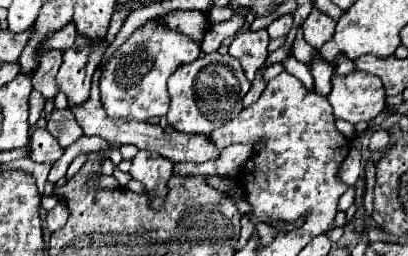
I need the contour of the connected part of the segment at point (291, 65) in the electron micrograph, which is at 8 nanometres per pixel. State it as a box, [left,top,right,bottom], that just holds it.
[283,56,313,90]

